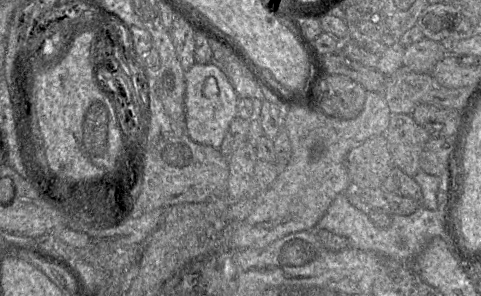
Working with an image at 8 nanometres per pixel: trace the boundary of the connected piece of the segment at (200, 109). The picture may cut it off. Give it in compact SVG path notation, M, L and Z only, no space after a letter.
M195 63L185 72L186 132L196 143L219 149L231 122L237 117L239 97L228 77L216 65Z

